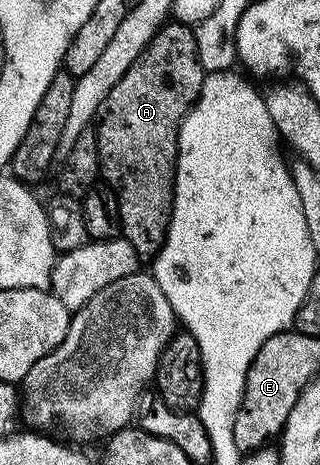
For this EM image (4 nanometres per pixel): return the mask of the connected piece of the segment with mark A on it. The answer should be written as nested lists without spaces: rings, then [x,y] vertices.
[[[168,21],[152,38],[150,45],[126,69],[122,81],[106,93],[100,113],[94,120],[94,130],[98,141],[100,174],[107,190],[116,194],[120,214],[120,235],[130,245],[134,245],[141,260],[151,260],[162,249],[168,236],[168,226],[172,220],[172,196],[176,194],[176,154],[180,123],[188,115],[188,110],[200,96],[206,72],[198,55],[198,41],[195,30],[187,23]]]

